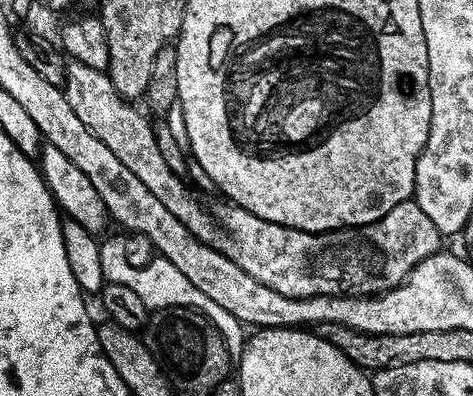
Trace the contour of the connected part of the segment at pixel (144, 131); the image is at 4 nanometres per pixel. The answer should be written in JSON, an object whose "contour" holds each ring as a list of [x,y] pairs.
{"contour":[[[70,61],[65,66],[67,104],[75,111],[75,116],[87,124],[87,128],[147,188],[175,215],[184,226],[200,240],[215,246],[230,258],[247,276],[255,276],[259,284],[273,288],[288,298],[310,298],[320,294],[352,294],[372,296],[383,294],[395,288],[427,256],[442,249],[443,236],[427,212],[419,208],[416,200],[401,202],[387,216],[366,226],[354,226],[344,230],[328,230],[322,234],[312,234],[306,230],[296,230],[271,220],[263,220],[241,206],[225,204],[217,218],[225,230],[217,227],[217,222],[201,207],[198,195],[184,178],[173,175],[167,163],[156,148],[152,135],[152,121],[145,119],[136,110],[134,103],[123,100],[120,92],[113,87],[108,73],[104,70],[87,68],[87,64]]]}

